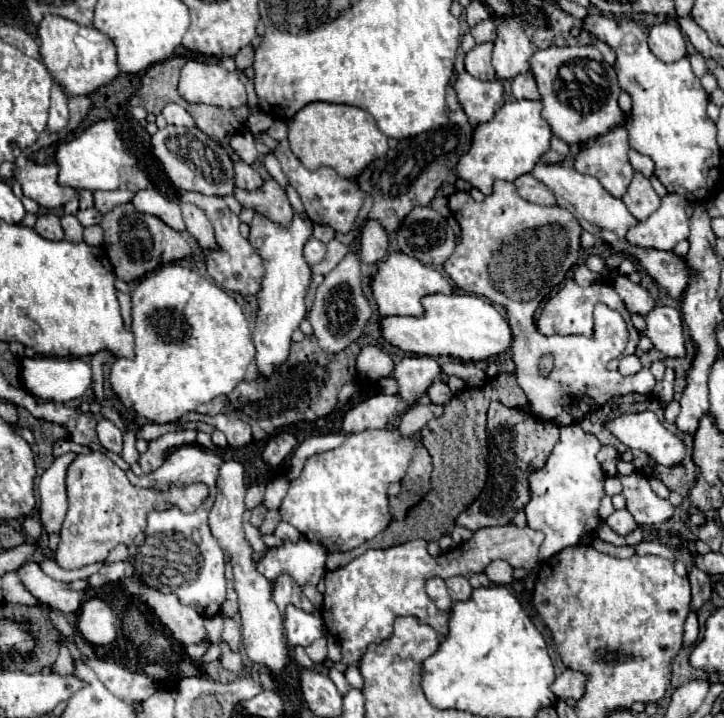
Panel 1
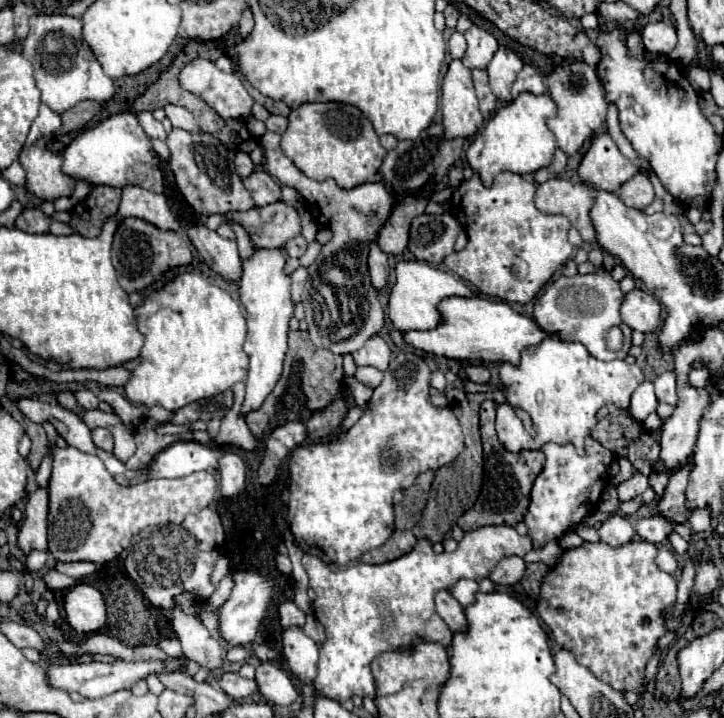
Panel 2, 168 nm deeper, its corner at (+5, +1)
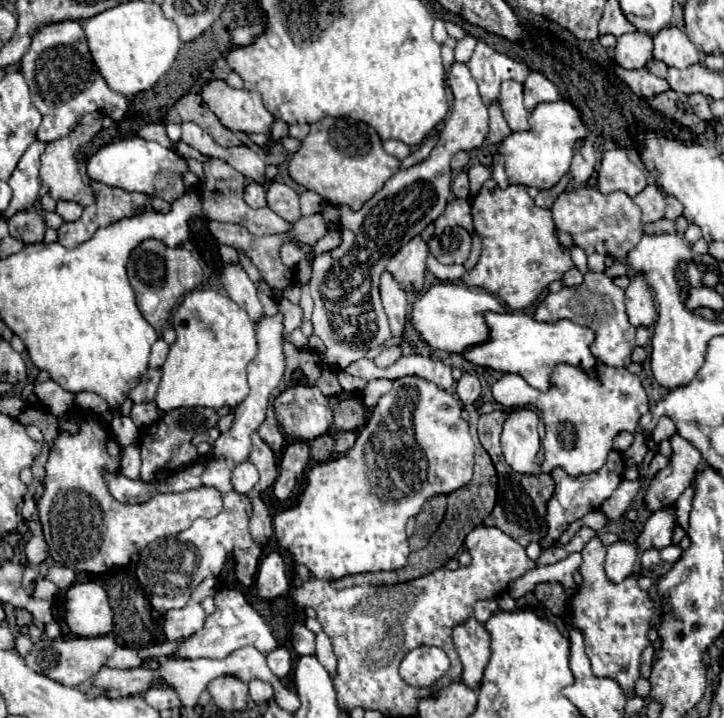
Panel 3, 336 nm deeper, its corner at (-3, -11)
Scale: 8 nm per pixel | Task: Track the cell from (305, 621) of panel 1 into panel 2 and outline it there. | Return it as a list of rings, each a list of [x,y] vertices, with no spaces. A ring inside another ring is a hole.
[[[291,626],[283,632],[283,654],[291,672],[301,682],[311,682],[315,678],[319,648],[301,626]]]

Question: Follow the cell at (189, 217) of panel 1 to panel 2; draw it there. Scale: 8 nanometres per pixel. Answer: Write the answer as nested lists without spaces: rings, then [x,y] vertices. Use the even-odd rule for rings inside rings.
[[[205,224],[191,226],[187,236],[211,270],[219,272],[227,280],[239,280],[241,258],[239,258],[235,240],[229,242],[221,238],[215,230],[209,230]]]

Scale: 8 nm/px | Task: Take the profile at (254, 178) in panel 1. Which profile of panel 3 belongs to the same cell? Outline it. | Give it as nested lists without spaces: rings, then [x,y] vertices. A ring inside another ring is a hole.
[[[271,182],[267,186],[267,206],[281,218],[295,222],[301,218],[299,212],[299,194],[281,182]]]

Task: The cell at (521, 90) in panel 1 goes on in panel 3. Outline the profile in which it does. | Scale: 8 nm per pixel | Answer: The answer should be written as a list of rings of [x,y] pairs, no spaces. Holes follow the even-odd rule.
[[[531,72],[527,76],[527,80],[523,82],[523,94],[525,94],[525,108],[529,112],[533,112],[535,106],[541,102],[557,102],[561,98],[557,86],[551,80],[547,80],[541,72]]]

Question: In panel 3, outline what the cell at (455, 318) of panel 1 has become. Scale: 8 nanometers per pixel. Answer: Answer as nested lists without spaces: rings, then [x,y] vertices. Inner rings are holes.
[[[487,312],[485,320],[489,324],[491,336],[485,344],[469,348],[463,356],[479,366],[493,368],[497,372],[521,374],[531,386],[547,392],[551,388],[551,372],[557,364],[571,364],[581,370],[587,370],[591,378],[597,378],[597,358],[591,354],[591,344],[595,332],[587,326],[575,324],[571,320],[557,322],[537,322],[523,312]]]

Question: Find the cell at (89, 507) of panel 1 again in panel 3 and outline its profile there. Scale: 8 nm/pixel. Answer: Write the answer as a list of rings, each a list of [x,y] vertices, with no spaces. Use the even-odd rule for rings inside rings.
[[[77,410],[75,420],[79,424],[77,432],[71,434],[67,430],[59,430],[51,452],[47,460],[47,476],[43,480],[45,492],[37,500],[37,510],[39,510],[39,522],[43,526],[43,536],[47,542],[49,556],[67,568],[73,568],[75,572],[89,572],[89,574],[103,574],[113,566],[125,566],[129,564],[131,556],[143,550],[147,544],[161,536],[171,536],[187,530],[195,518],[213,518],[221,512],[223,502],[221,494],[215,488],[195,488],[179,494],[157,494],[145,504],[121,504],[117,502],[109,490],[107,482],[103,476],[103,468],[117,468],[121,470],[121,448],[117,440],[113,438],[111,426],[97,414],[89,410]]]

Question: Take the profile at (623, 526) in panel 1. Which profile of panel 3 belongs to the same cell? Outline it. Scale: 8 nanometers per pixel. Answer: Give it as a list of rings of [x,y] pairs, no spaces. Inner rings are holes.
[[[619,540],[617,544],[607,548],[607,558],[605,558],[605,574],[607,578],[617,584],[623,582],[627,576],[633,574],[633,566],[637,560],[637,548],[635,544]]]

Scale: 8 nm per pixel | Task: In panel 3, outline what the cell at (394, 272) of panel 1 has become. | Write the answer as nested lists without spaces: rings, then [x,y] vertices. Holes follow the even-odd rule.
[[[439,282],[439,284],[433,284],[425,294],[417,298],[411,320],[413,320],[413,328],[431,348],[463,354],[467,348],[489,340],[489,328],[483,316],[487,310],[507,312],[505,306],[501,306],[501,302],[483,288],[475,290],[463,284]]]

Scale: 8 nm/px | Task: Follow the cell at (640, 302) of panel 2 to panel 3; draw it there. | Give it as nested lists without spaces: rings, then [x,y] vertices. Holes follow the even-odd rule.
[[[643,272],[631,276],[629,286],[625,288],[625,306],[633,326],[651,326],[655,322],[657,310]]]

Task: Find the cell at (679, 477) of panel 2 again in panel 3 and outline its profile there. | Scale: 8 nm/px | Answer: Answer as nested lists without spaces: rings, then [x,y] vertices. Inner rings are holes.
[[[663,508],[659,512],[653,512],[651,518],[645,522],[643,532],[637,538],[637,546],[641,550],[661,550],[671,544],[671,534],[675,526],[675,508]]]

